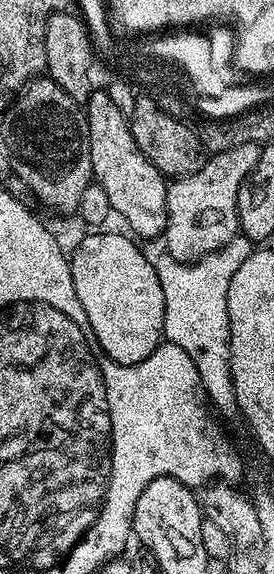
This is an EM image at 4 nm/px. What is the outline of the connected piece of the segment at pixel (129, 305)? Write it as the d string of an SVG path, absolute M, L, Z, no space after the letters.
M94 230L74 248L69 255L72 282L76 286L76 298L80 298L80 306L84 306L84 314L88 314L88 322L92 326L92 334L96 334L96 342L104 350L108 358L117 364L139 364L144 362L163 343L162 327L164 326L164 290L160 290L160 278L153 259L149 260L129 235L121 236L118 232Z

